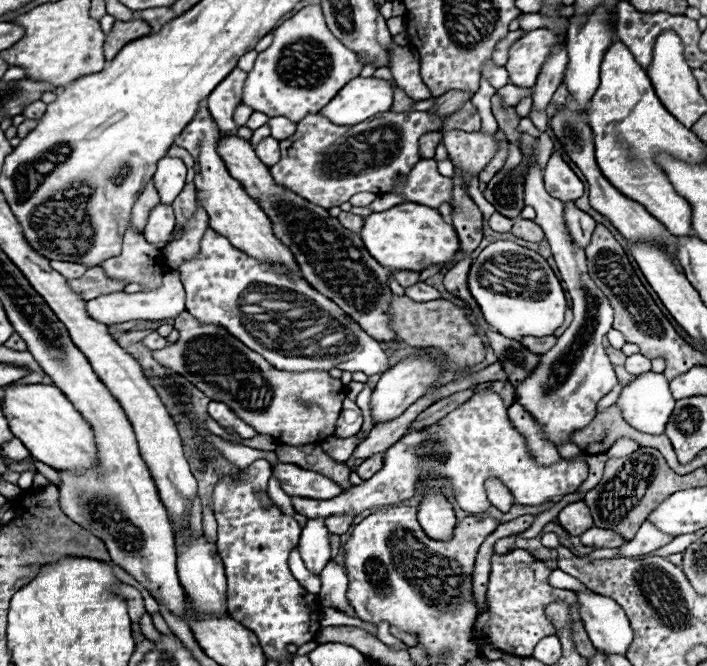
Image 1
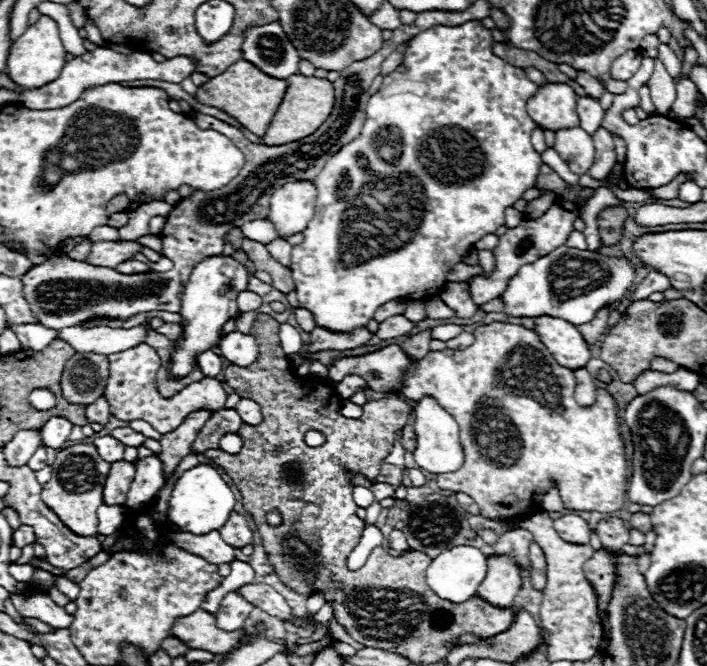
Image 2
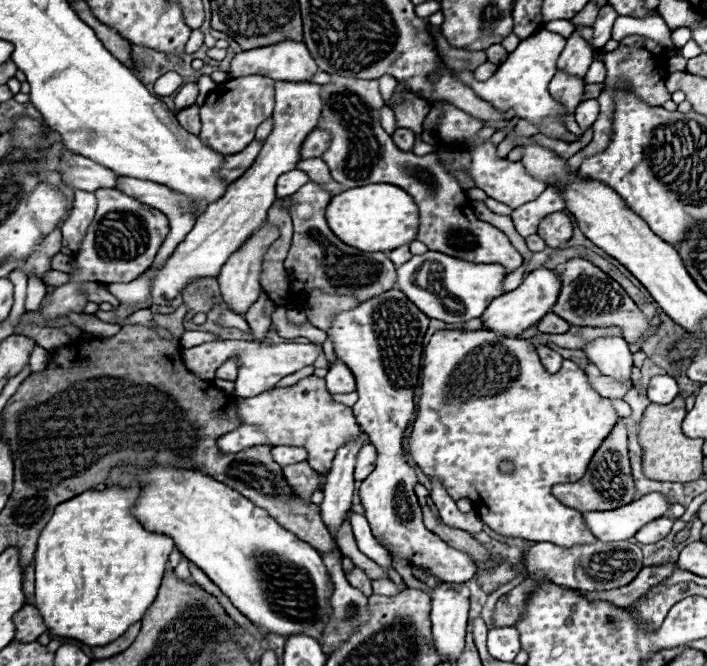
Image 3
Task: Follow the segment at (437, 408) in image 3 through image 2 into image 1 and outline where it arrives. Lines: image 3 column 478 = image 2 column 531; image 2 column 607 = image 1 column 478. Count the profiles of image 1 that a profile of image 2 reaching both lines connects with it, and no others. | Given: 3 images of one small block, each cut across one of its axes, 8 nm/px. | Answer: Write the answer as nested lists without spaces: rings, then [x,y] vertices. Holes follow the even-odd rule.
[[[484,388],[436,424],[404,434],[384,452],[384,466],[370,480],[364,480],[362,484],[352,486],[350,490],[330,500],[292,496],[292,504],[298,514],[304,514],[308,518],[324,518],[336,514],[358,516],[370,508],[384,508],[410,500],[418,494],[418,486],[426,480],[426,476],[446,480],[458,506],[470,514],[478,514],[492,506],[486,498],[484,486],[488,478],[498,478],[514,496],[514,504],[540,506],[550,502],[554,496],[576,492],[588,478],[588,462],[582,454],[576,460],[562,458],[556,464],[540,466],[526,446],[526,438],[508,420],[508,406],[500,394]]]

